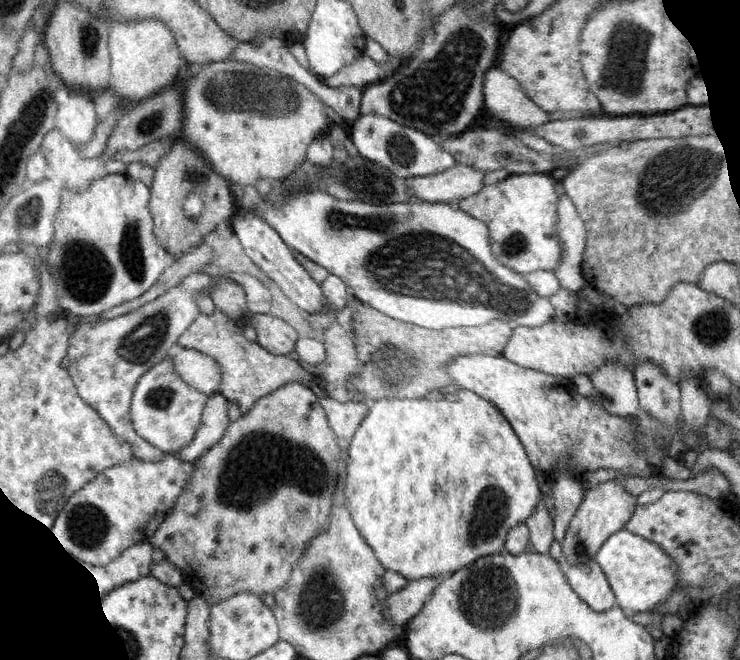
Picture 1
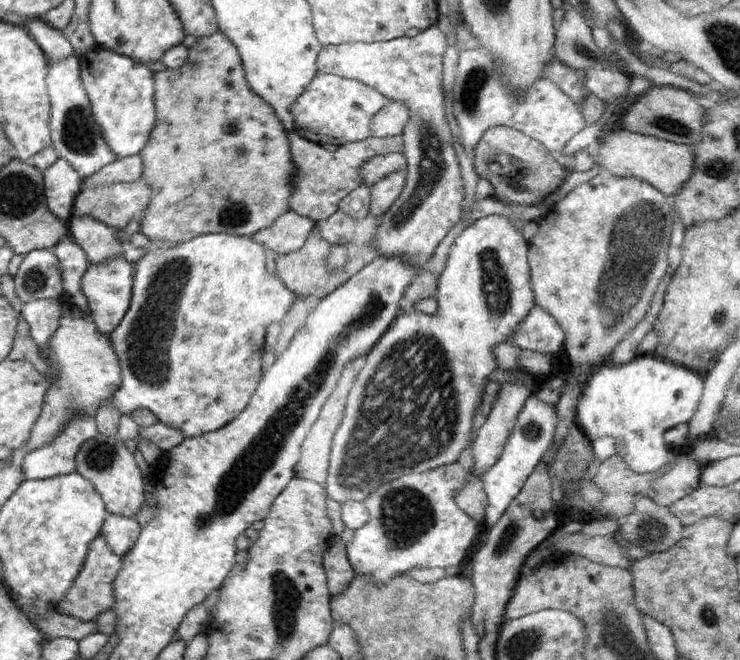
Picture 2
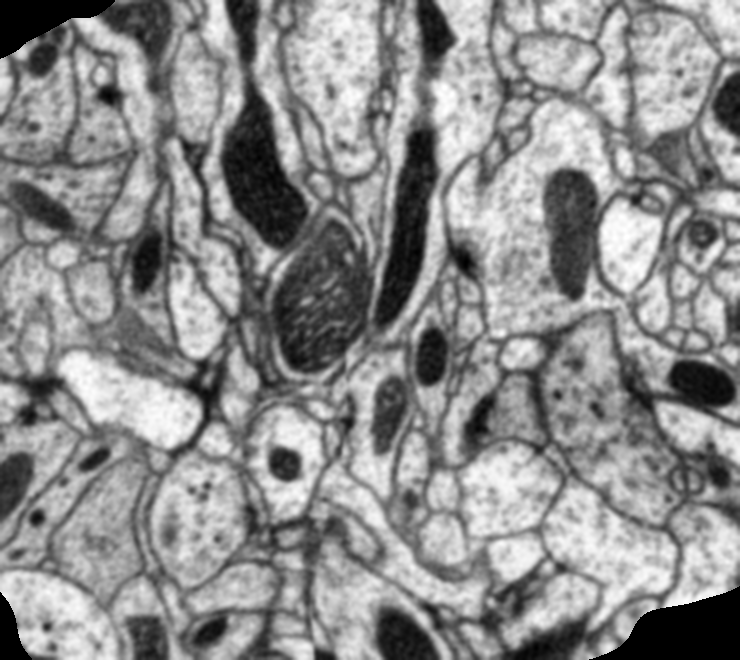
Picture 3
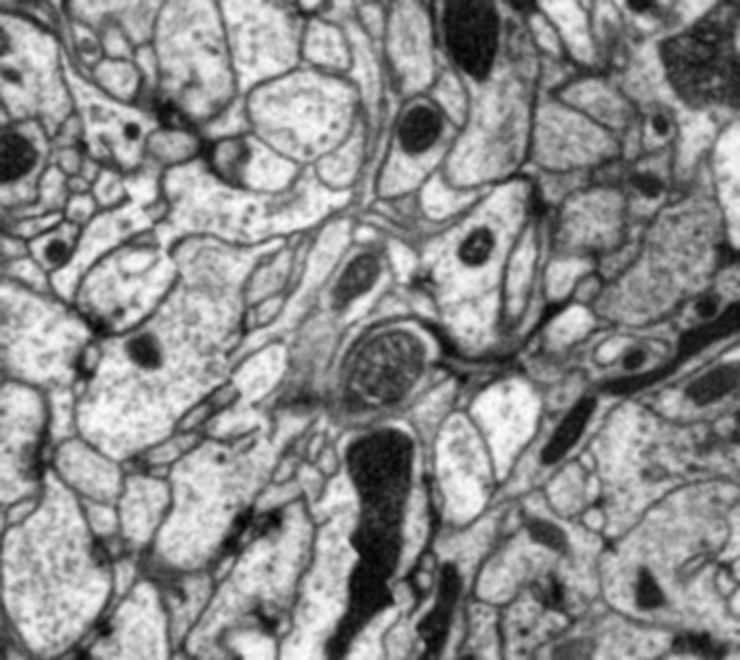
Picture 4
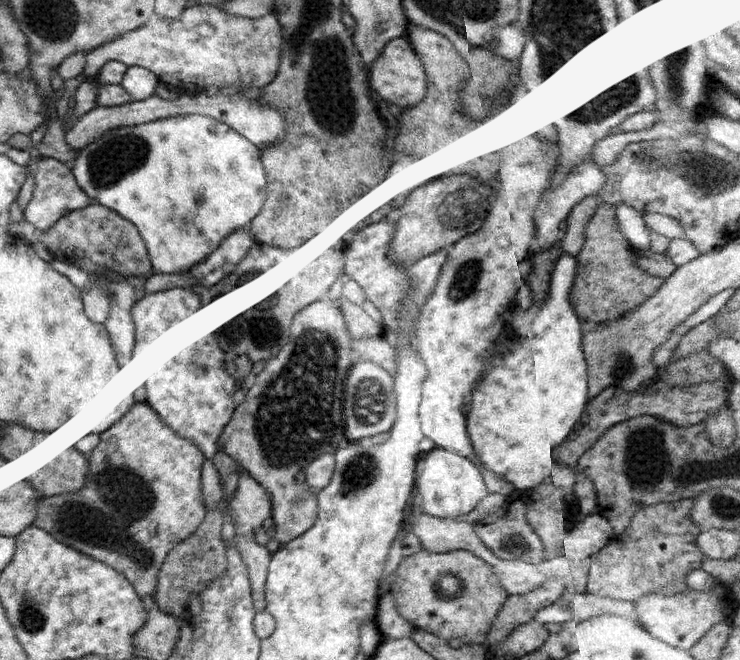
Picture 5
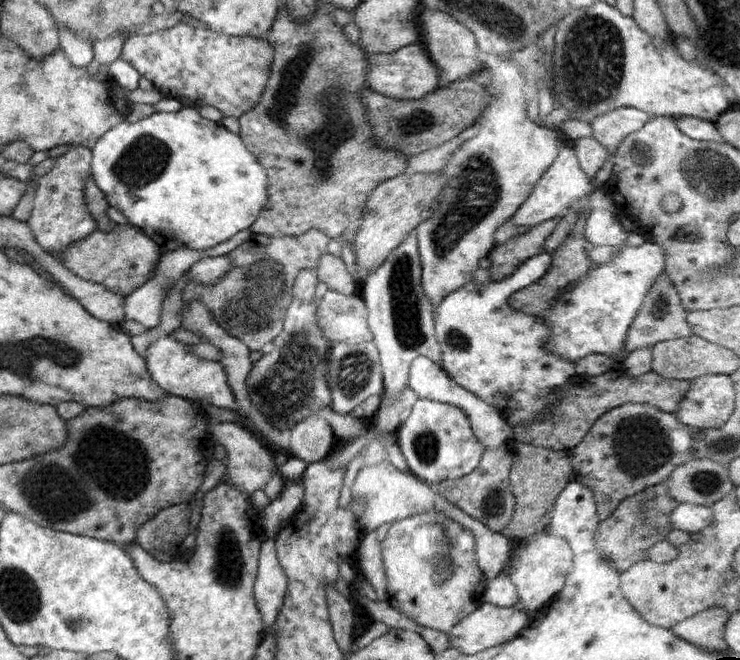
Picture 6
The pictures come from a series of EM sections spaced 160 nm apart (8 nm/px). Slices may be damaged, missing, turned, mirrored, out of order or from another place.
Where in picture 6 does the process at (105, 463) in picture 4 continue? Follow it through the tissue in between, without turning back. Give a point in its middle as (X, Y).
(11, 430)

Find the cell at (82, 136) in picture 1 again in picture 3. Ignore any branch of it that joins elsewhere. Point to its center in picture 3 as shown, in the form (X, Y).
(301, 648)

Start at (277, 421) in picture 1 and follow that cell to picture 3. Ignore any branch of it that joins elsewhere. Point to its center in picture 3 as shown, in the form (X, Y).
(609, 437)

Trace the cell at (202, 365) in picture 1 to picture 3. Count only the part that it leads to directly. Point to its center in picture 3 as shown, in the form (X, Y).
(440, 535)

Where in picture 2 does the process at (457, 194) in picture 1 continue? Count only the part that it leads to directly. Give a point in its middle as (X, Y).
(487, 447)

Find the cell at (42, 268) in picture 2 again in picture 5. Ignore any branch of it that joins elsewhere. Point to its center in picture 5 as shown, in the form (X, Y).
(58, 192)

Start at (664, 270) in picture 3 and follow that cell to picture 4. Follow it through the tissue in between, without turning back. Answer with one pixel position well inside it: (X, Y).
(110, 190)

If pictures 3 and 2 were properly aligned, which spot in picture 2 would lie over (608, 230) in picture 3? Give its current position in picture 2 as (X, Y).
(118, 303)

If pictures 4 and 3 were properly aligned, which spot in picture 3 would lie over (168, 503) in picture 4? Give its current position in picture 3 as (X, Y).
(489, 70)

